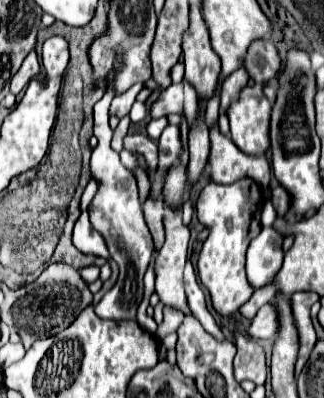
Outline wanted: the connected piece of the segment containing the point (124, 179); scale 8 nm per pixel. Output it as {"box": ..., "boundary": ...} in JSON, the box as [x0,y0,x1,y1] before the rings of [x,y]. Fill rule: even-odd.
{"box":[89,117,153,321],"boundary":[[[99,117],[95,125],[95,135],[99,139],[99,145],[91,153],[91,173],[99,181],[99,191],[89,207],[91,211],[91,223],[93,227],[105,237],[111,257],[119,265],[119,279],[115,287],[105,293],[105,297],[95,305],[95,313],[101,319],[111,321],[137,321],[137,307],[143,301],[143,275],[149,267],[153,243],[151,233],[147,231],[147,223],[143,219],[143,209],[137,195],[137,181],[121,163],[119,153],[115,153],[109,147],[111,141],[111,127],[105,121],[107,117]]]}

